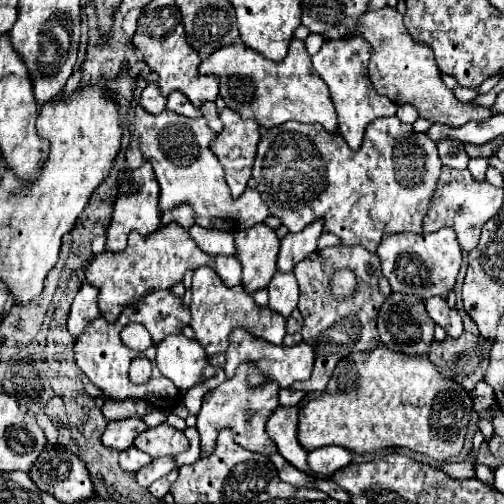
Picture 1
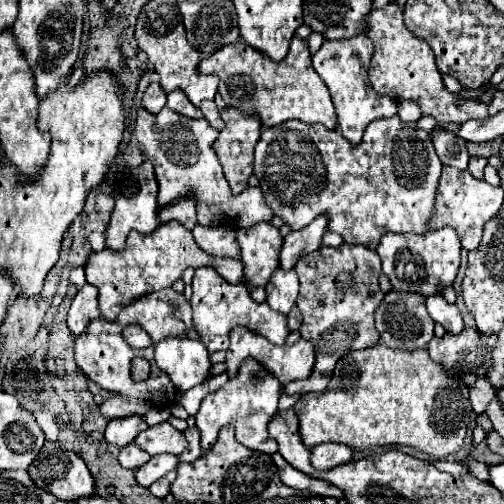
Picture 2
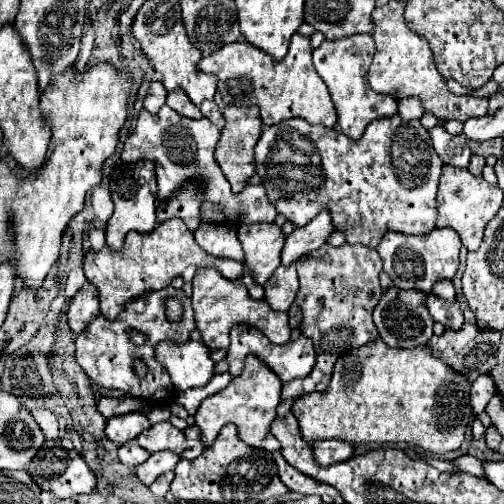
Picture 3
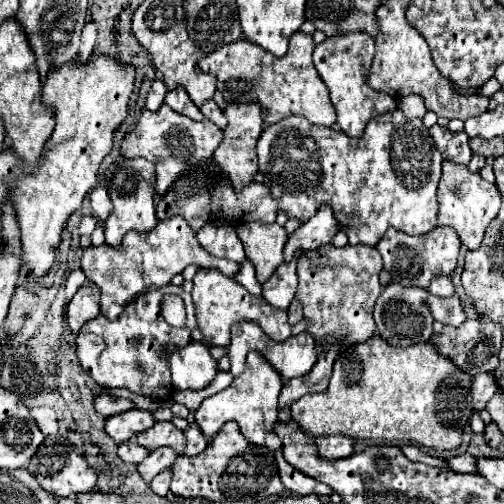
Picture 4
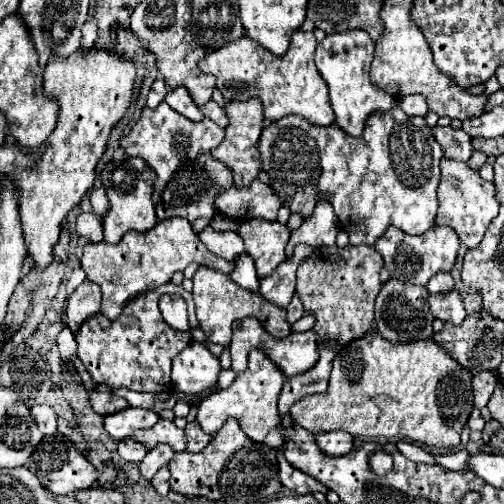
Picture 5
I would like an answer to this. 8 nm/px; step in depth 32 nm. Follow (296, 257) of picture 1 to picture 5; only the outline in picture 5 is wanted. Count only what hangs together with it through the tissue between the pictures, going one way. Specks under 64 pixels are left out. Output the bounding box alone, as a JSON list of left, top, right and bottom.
[286,202,340,258]

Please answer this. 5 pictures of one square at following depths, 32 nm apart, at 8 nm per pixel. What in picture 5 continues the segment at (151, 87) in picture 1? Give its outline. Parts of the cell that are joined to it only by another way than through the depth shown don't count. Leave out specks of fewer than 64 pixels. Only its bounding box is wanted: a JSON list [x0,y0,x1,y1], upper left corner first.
[146,80,168,108]

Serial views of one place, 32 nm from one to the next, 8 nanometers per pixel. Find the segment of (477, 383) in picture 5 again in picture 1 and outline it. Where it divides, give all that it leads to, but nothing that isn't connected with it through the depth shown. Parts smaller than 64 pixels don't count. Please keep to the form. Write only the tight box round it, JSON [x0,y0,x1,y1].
[470,382,494,412]

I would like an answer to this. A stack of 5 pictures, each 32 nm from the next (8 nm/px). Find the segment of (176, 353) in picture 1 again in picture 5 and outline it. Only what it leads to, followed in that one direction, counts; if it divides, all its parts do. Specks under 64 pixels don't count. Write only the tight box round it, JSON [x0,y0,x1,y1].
[172,342,220,394]

